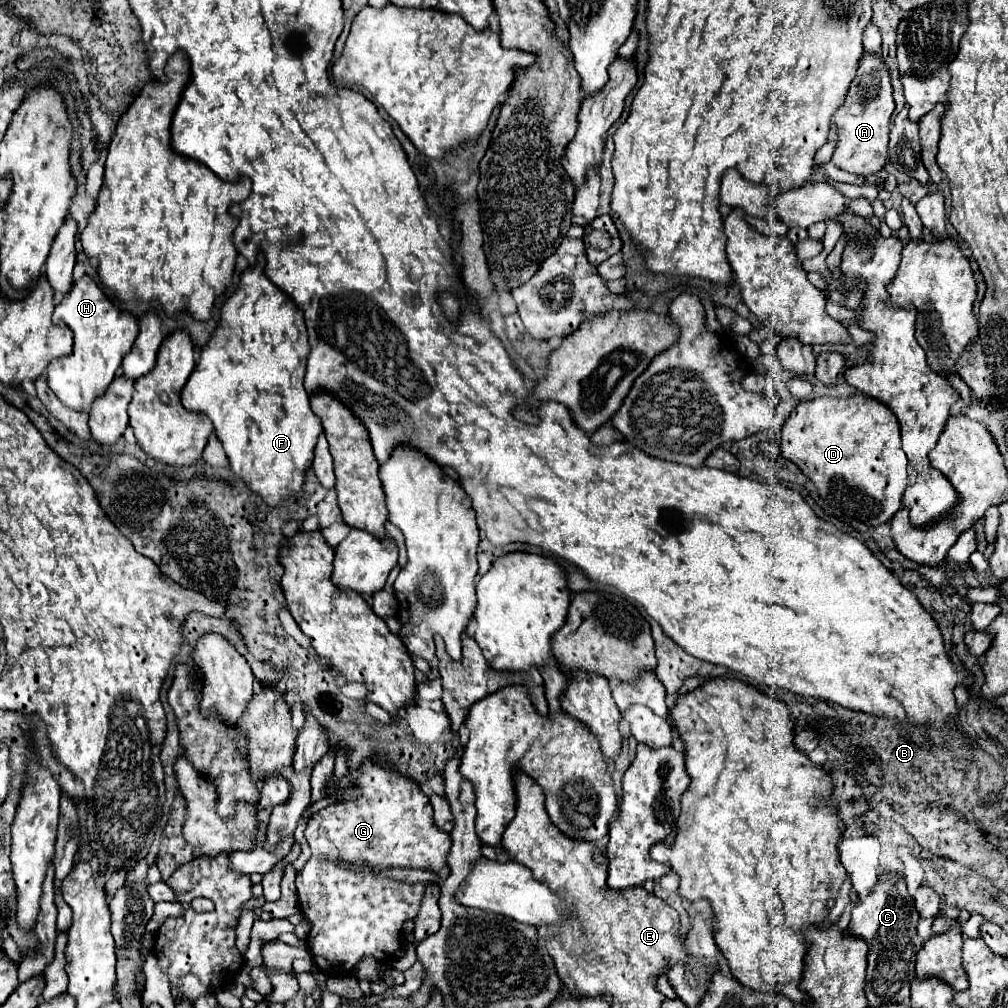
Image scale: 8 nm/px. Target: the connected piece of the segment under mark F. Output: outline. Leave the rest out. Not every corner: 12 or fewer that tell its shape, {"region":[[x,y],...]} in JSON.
{"region":[[241,273],[181,391],[279,505],[323,427],[303,311]]}

